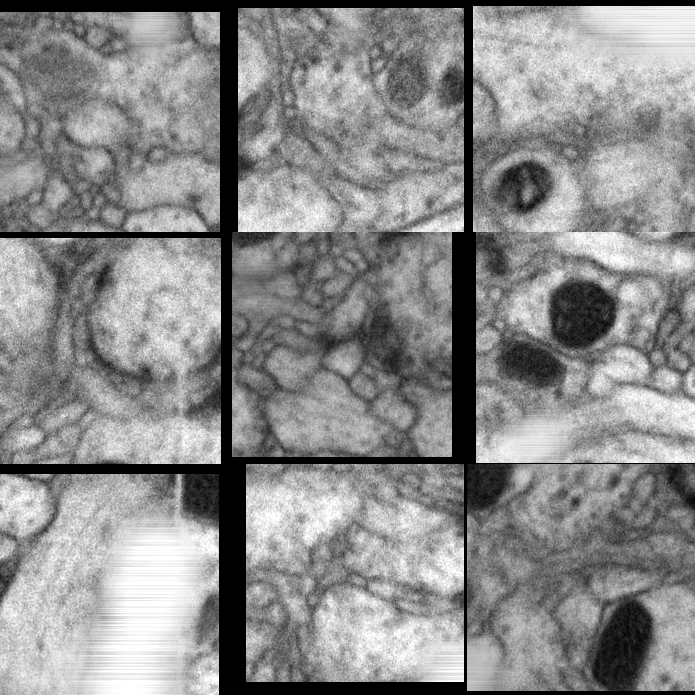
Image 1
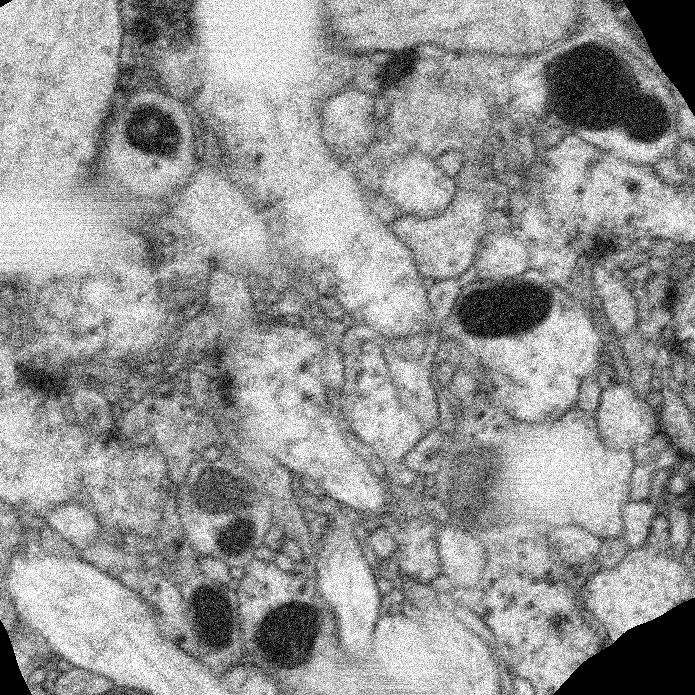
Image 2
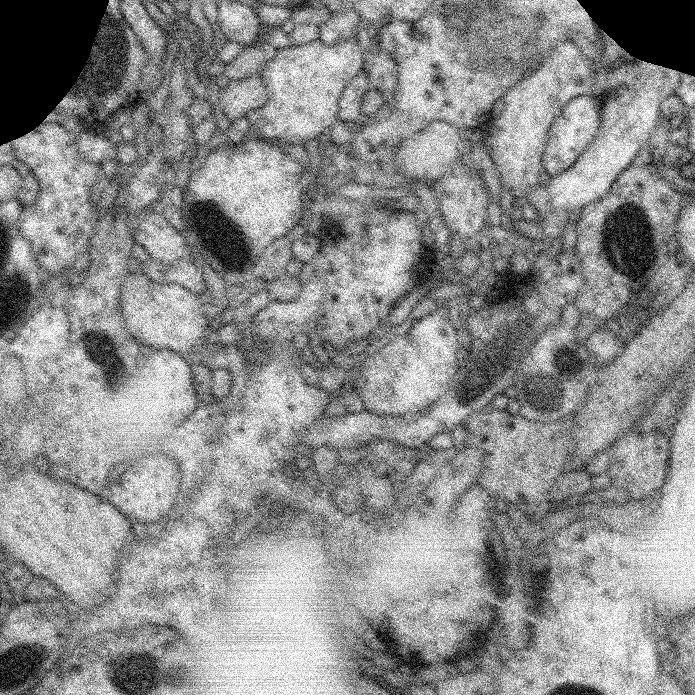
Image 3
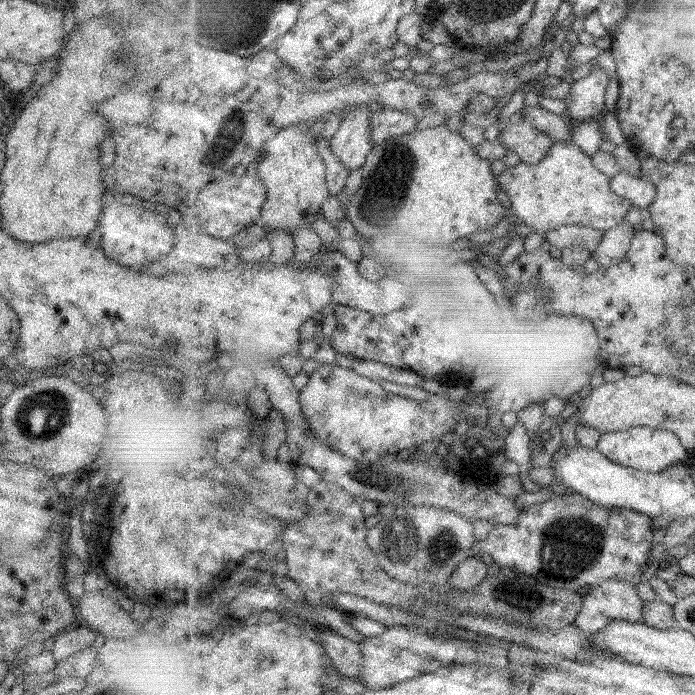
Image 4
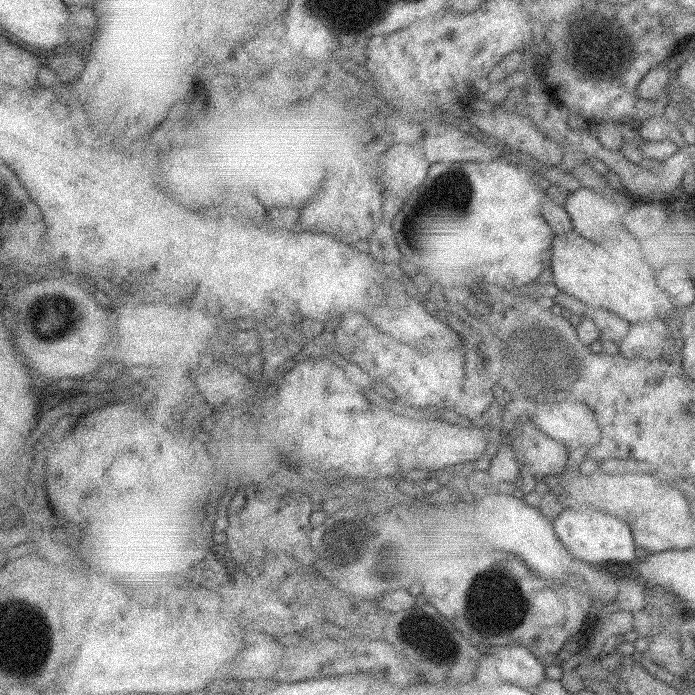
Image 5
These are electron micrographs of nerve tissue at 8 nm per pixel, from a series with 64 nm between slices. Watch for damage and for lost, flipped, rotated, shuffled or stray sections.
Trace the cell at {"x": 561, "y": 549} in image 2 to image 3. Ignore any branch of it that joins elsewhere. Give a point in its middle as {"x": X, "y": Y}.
{"x": 383, "y": 69}

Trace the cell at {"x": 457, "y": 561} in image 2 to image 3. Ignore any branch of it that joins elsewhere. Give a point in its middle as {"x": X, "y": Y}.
{"x": 426, "y": 156}

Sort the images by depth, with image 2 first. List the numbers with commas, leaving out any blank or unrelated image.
2, 5, 1, 4, 3

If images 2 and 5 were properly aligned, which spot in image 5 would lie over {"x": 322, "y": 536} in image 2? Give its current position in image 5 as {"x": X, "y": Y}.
{"x": 455, "y": 504}

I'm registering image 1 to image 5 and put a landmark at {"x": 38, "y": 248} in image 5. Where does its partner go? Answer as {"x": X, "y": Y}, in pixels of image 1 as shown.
{"x": 496, "y": 125}

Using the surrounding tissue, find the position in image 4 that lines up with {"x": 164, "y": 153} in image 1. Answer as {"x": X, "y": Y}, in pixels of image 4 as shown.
{"x": 640, "y": 373}

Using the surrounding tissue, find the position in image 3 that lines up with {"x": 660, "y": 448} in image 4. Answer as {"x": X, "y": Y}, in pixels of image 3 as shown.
{"x": 581, "y": 117}

